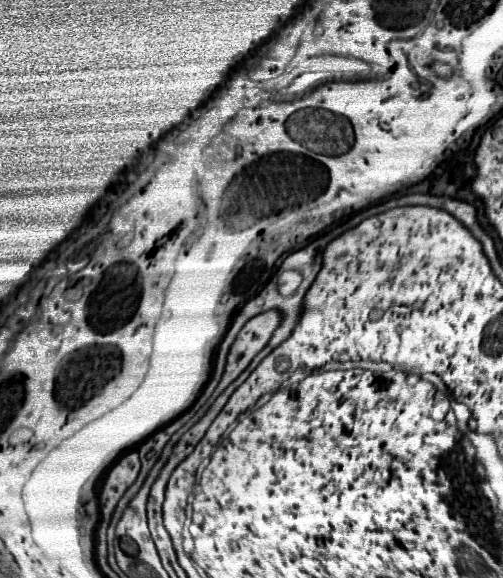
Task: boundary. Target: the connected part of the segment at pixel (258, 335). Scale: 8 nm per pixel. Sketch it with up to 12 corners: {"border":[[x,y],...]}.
{"border":[[270,310],[242,326],[212,398],[234,382],[268,344],[280,314]]}

